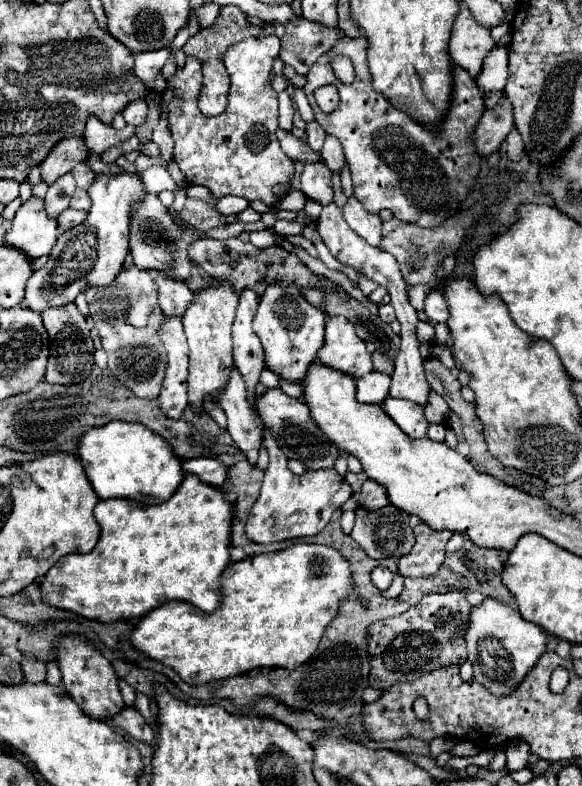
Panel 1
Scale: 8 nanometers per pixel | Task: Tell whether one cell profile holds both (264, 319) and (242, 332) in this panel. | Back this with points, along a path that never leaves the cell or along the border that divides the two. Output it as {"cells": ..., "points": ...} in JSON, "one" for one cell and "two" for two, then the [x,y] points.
{"cells":"two","points":[[259,298],[252,327],[261,341],[266,368]]}

